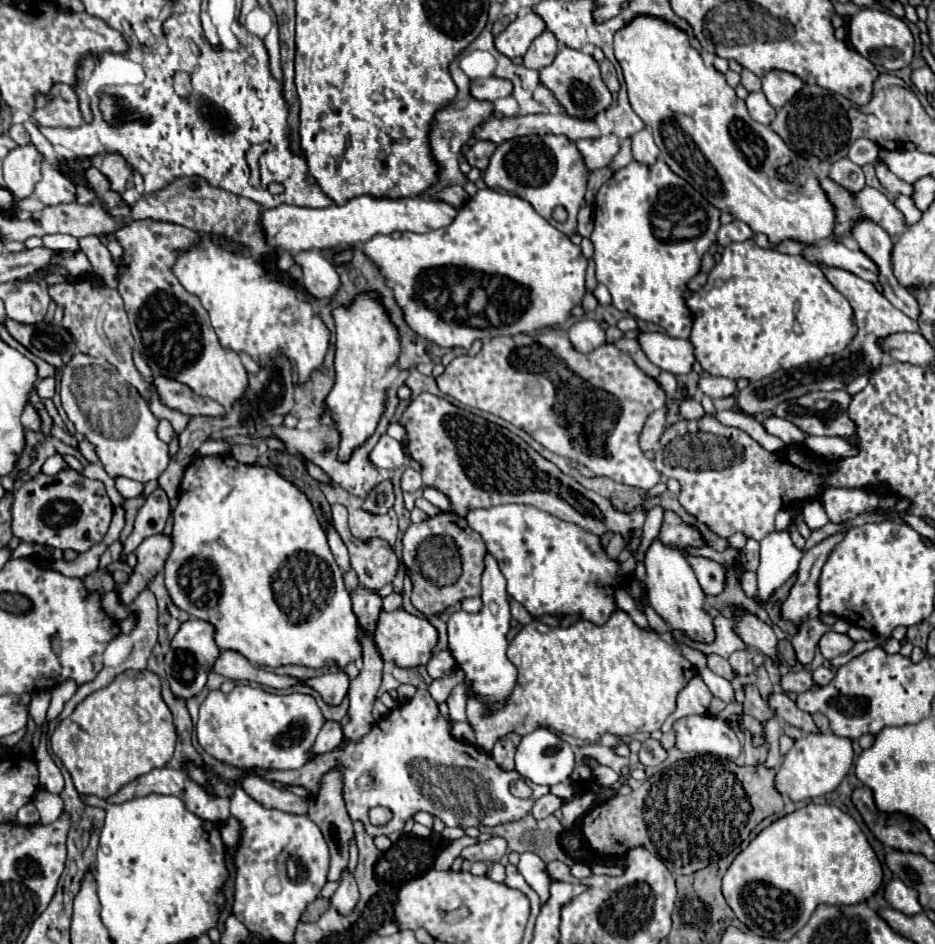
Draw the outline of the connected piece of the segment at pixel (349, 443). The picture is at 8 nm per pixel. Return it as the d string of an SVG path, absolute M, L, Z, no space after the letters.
M362 293L356 297L350 309L334 309L336 319L336 383L326 397L328 413L334 417L336 427L342 435L340 459L348 459L350 451L364 443L368 435L374 433L380 415L384 413L386 393L378 391L374 383L386 375L386 371L396 363L398 331L390 323L382 305L374 299L374 293Z

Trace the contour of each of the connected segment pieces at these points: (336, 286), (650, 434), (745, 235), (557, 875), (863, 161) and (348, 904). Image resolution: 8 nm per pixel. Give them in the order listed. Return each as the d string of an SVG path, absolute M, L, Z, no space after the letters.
M302 251L294 255L294 261L302 267L302 283L316 299L332 297L340 291L340 277L336 269L316 251Z
M662 407L662 409L654 411L648 417L648 421L646 421L644 429L642 429L642 435L640 435L640 447L642 447L642 451L654 449L654 445L660 441L660 435L666 429L666 415L668 415L668 409Z
M734 219L732 223L722 225L718 229L718 243L720 245L730 245L734 241L748 241L748 239L752 239L752 235L754 233L750 231L750 227L746 227L746 223Z
M560 861L550 863L550 879L552 881L568 881L568 867Z
M858 139L852 143L850 151L848 151L848 159L860 167L868 165L868 163L874 163L878 159L878 153L880 153L880 147L870 141L870 139Z
M348 869L342 871L340 881L338 881L338 889L330 901L342 913L350 913L354 909L354 905L358 901L358 887L354 881L354 873L350 873Z

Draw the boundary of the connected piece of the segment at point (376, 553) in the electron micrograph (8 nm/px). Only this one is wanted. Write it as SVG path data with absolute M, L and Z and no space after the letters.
M332 505L332 521L334 529L348 547L350 563L358 575L360 587L370 591L380 591L384 585L388 585L398 569L398 559L394 551L388 547L388 543L382 539L372 539L364 543L352 537L346 525L346 507L342 505Z

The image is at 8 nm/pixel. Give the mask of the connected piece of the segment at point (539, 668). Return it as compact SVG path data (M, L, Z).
M616 609L604 625L594 625L592 621L582 619L570 627L548 627L534 619L510 641L508 659L518 669L518 683L508 705L502 711L486 715L480 699L468 699L468 721L476 733L476 747L484 753L490 753L494 743L508 733L528 735L536 727L550 729L560 738L560 735L568 735L584 743L596 743L606 733L616 737L638 731L652 733L676 711L678 693L688 685L692 673L696 673L678 649L660 639L658 633L638 627L630 615L620 609Z

